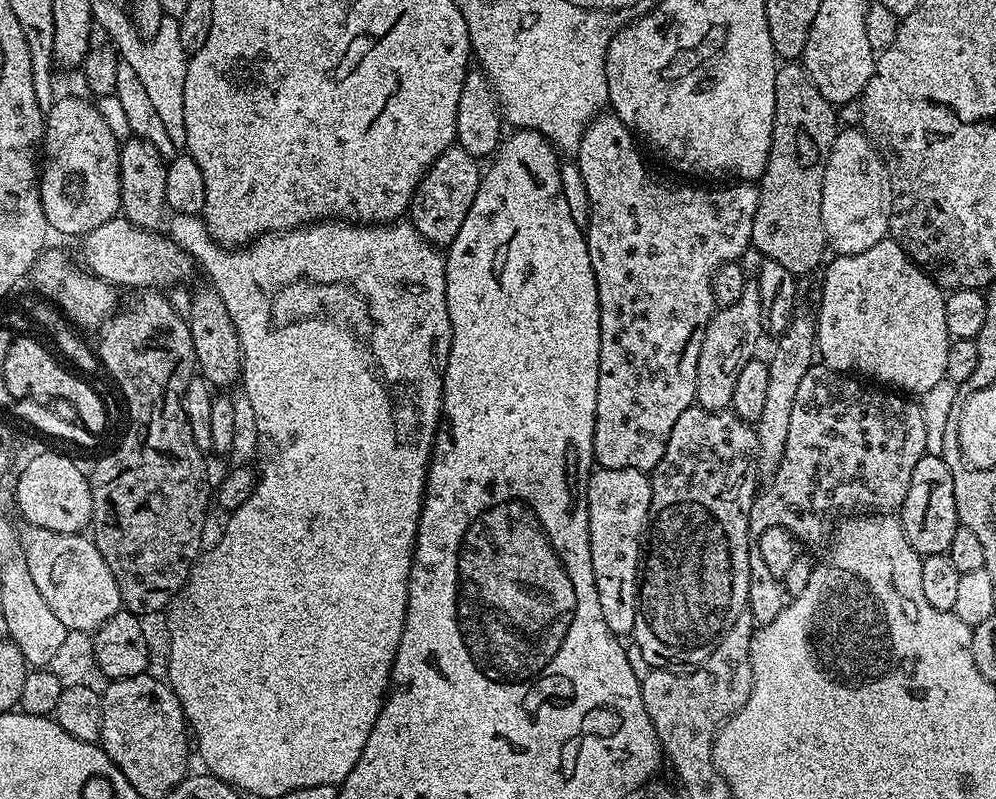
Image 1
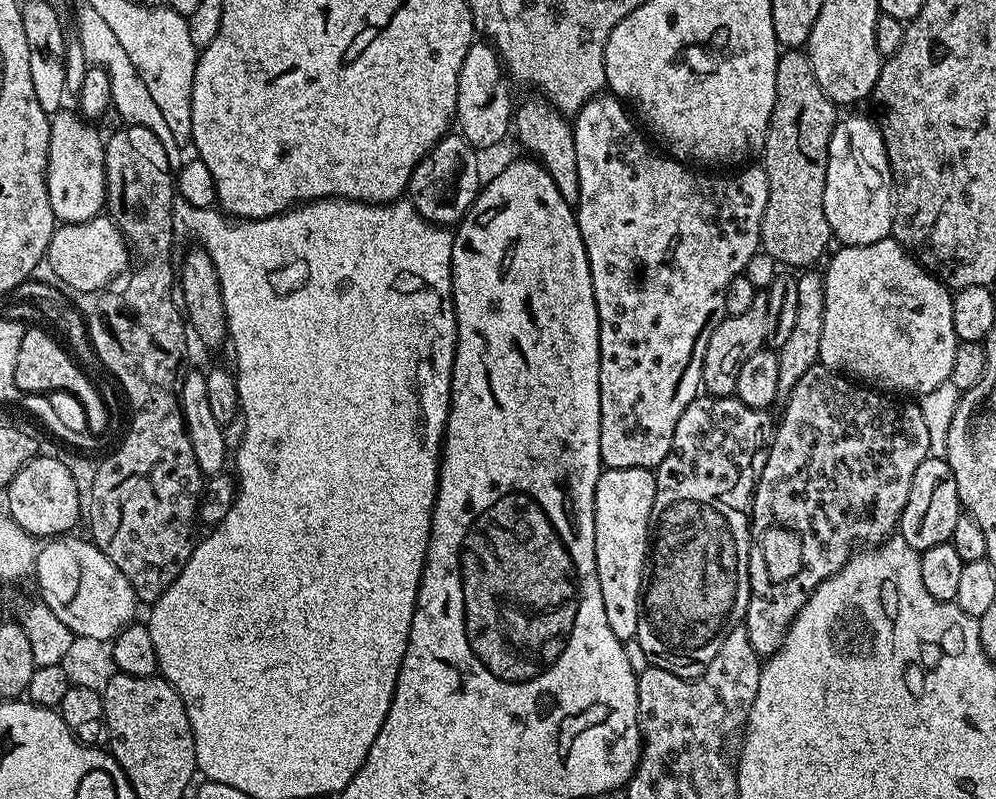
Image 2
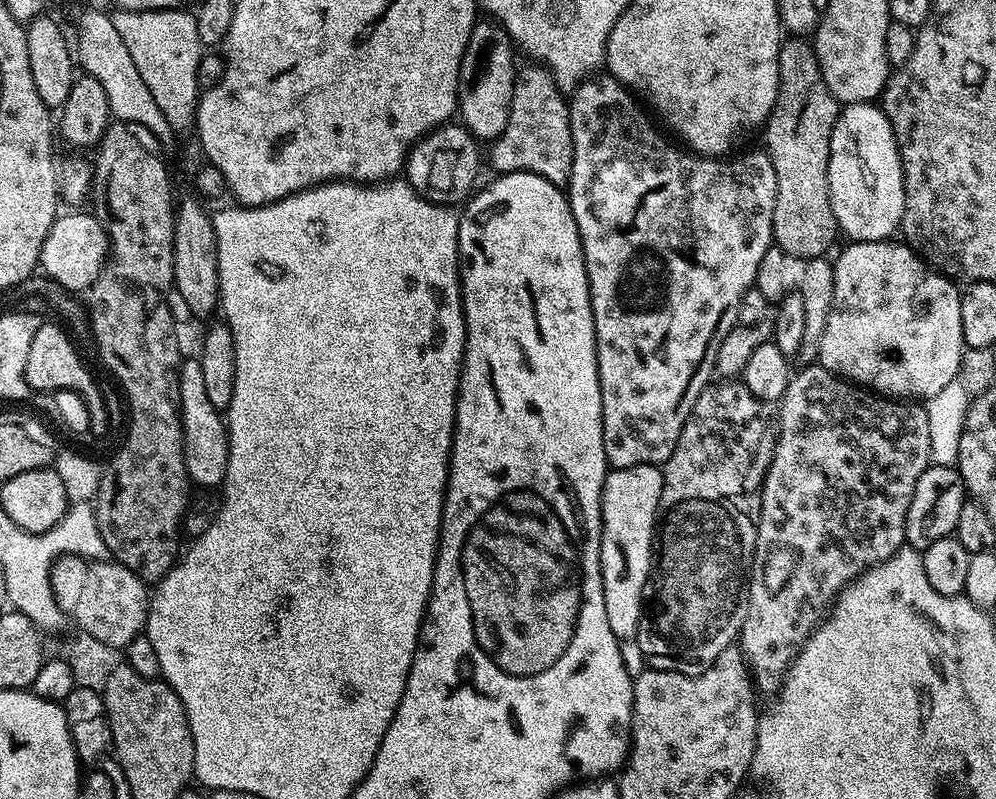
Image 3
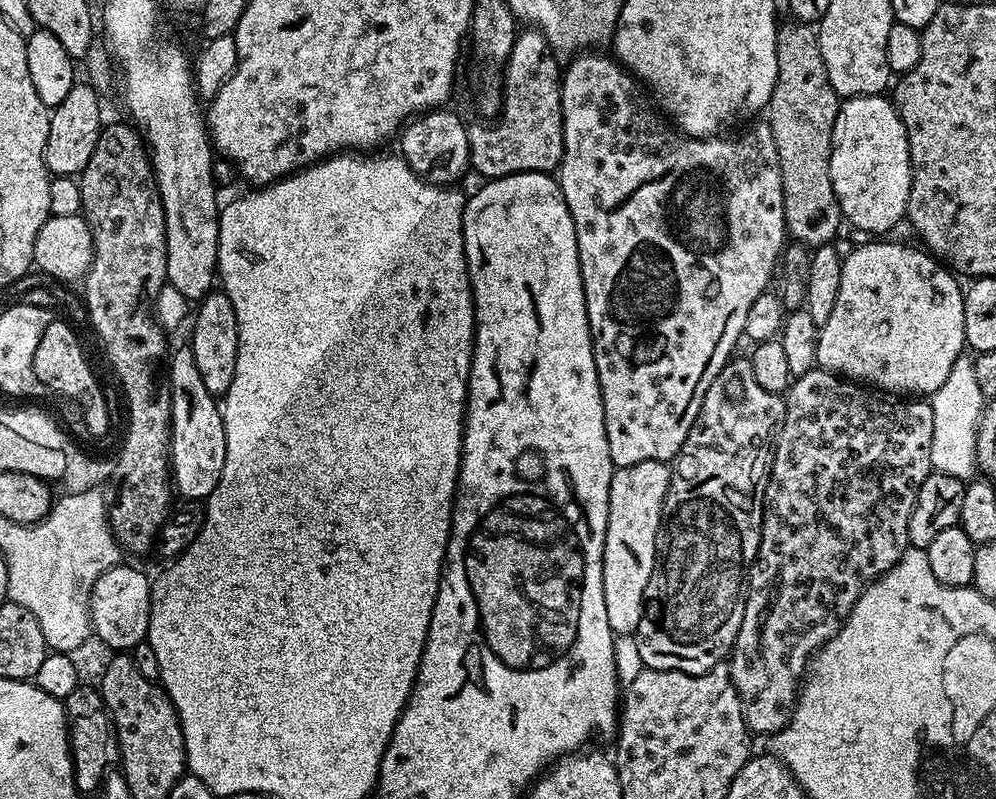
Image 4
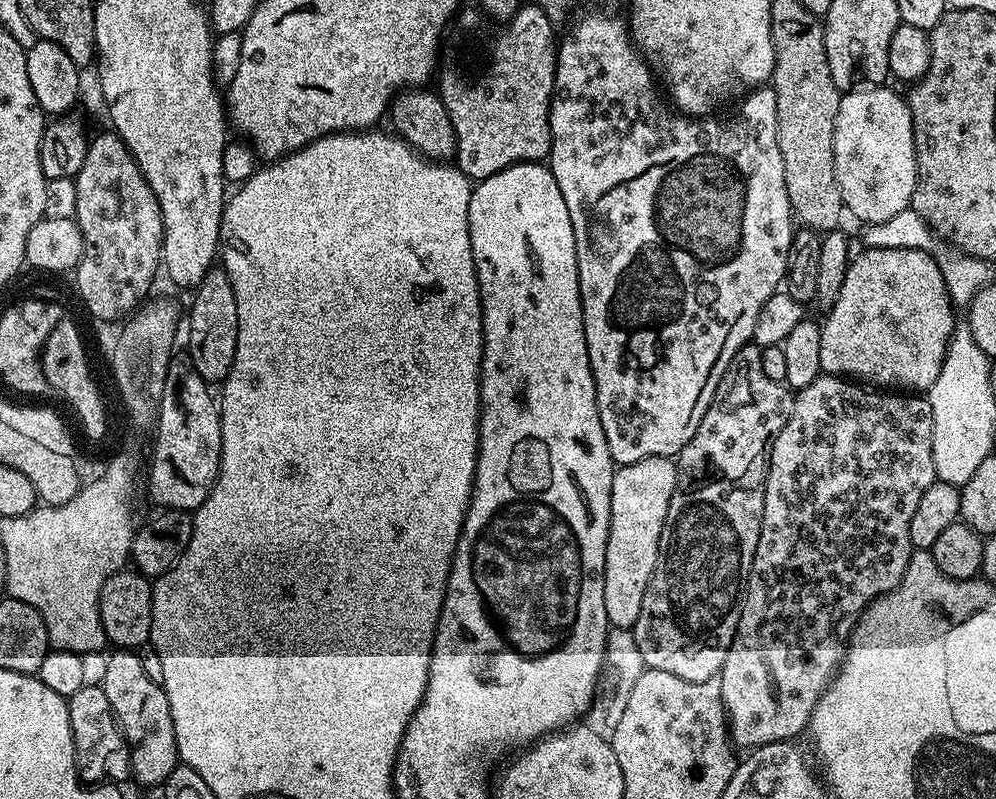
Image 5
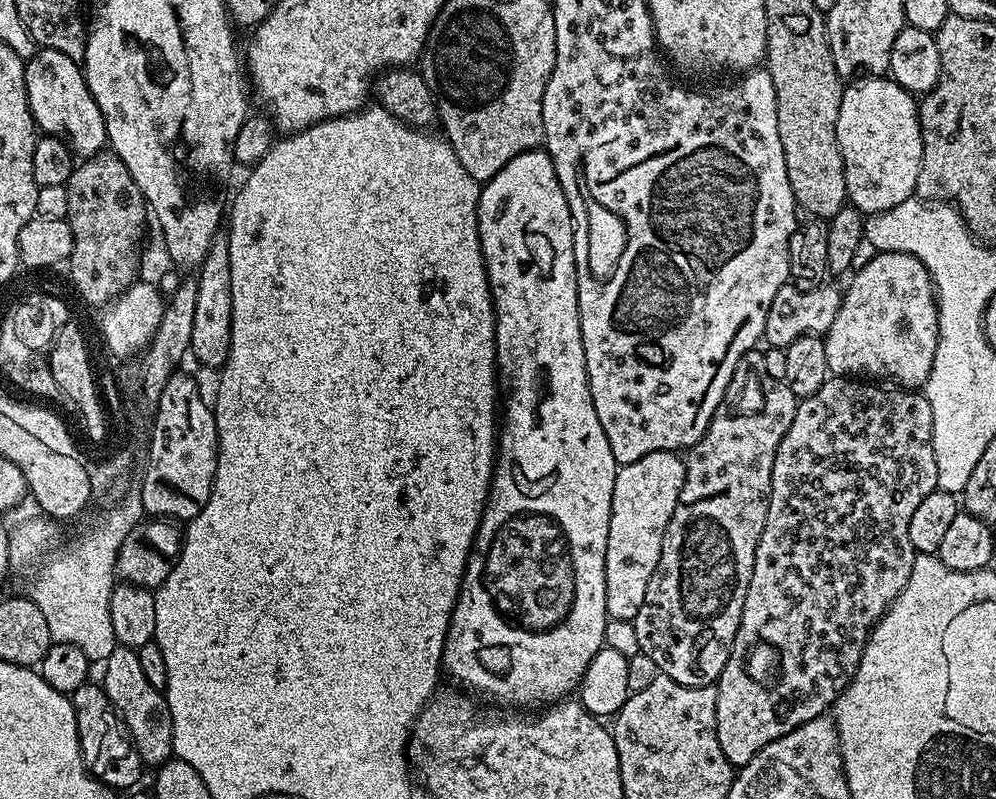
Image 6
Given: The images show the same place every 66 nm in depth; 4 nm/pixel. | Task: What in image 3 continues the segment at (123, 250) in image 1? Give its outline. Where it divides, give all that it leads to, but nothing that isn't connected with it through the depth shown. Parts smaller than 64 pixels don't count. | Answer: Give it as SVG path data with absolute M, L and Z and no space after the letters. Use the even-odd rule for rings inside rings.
M68 210L70 212L57 215L50 226L46 238L42 242L39 267L43 275L67 288L73 294L91 289L92 284L100 277L102 269L110 256L108 235L100 224L100 220L91 211Z

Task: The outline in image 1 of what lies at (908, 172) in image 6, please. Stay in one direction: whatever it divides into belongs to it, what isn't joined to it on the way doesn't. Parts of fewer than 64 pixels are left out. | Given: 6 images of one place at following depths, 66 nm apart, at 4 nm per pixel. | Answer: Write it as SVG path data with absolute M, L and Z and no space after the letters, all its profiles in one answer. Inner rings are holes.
M856 128L837 131L822 182L824 239L836 256L862 254L889 235L884 162L876 145Z

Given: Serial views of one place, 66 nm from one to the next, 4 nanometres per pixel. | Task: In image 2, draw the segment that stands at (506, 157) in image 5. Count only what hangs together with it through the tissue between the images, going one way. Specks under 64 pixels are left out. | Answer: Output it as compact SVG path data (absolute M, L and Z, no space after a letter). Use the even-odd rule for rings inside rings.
M543 98L524 100L521 104L519 101L514 112L514 136L520 139L521 146L528 151L525 153L534 154L535 159L548 171L550 178L554 178L558 194L562 194L562 198L566 198L568 204L576 205L580 200L578 154L574 150L572 125L566 119L565 113L560 112Z

